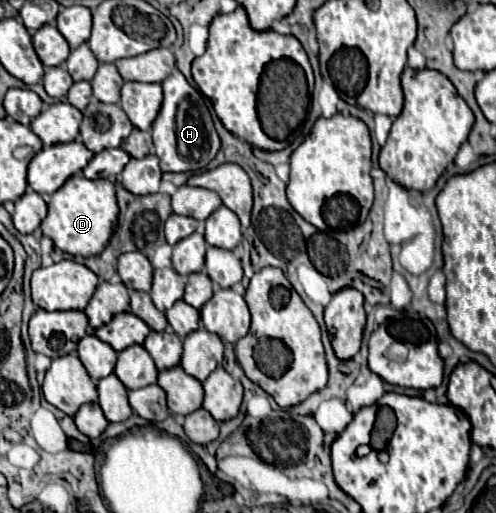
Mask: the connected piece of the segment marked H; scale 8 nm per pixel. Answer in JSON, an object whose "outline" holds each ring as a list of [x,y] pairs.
{"outline":[[[178,69],[172,71],[172,75],[162,83],[162,87],[164,87],[162,109],[152,125],[152,139],[156,155],[160,157],[160,169],[162,171],[204,169],[216,157],[220,149],[220,139],[202,93],[196,91]]]}

